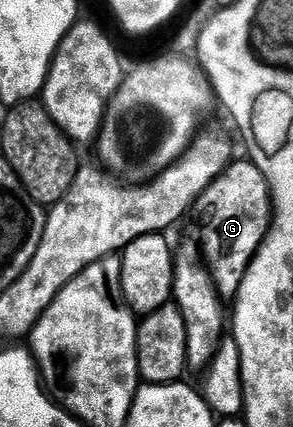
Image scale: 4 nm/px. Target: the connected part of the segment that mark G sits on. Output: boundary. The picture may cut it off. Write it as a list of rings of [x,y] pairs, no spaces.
[[[244,158],[236,164],[228,163],[219,177],[200,194],[195,202],[194,211],[207,212],[207,221],[203,224],[203,248],[201,255],[211,272],[215,288],[224,301],[234,301],[241,290],[241,282],[247,273],[247,267],[255,257],[255,252],[263,244],[263,239],[271,228],[273,209],[271,207],[271,187],[267,185],[265,174],[250,159]]]

